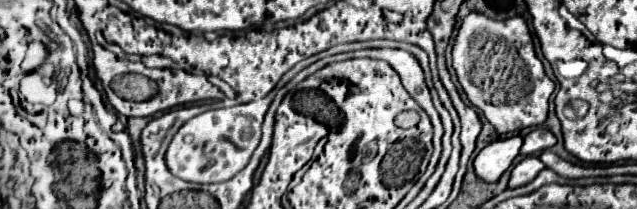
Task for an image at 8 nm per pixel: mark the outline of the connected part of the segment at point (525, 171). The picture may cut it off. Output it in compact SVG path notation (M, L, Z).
M532 155L532 157L522 159L522 161L512 169L508 187L514 189L514 187L522 187L522 185L530 183L542 169L544 169L544 165L542 165L542 161L538 161L538 157Z

